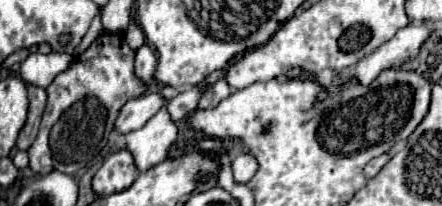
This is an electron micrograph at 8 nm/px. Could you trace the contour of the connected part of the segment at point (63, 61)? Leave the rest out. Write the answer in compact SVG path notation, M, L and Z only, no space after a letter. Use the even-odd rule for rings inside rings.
M36 52L22 62L20 76L26 84L48 88L52 80L72 64L72 60L74 56L66 52L50 52L50 54Z

